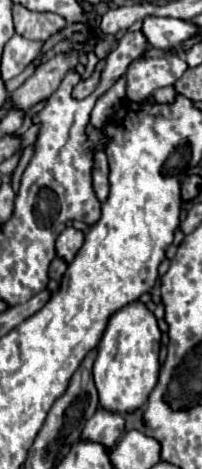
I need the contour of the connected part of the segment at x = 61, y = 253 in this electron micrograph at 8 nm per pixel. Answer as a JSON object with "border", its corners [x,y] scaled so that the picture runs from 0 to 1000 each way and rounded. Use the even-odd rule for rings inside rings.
{"border":[[[332,482],[332,486],[292,499],[292,507],[282,507],[282,516],[272,516],[282,546],[292,546],[312,559],[332,559],[332,563],[371,550],[381,533],[391,533],[401,525],[411,525],[411,495],[381,490],[381,486],[361,486],[361,482]]]}

